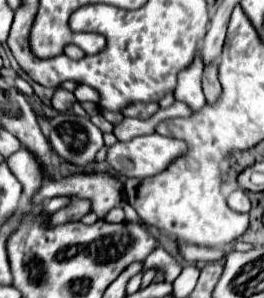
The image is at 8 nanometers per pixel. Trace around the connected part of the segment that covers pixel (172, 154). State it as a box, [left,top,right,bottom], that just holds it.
[108,133,186,177]

